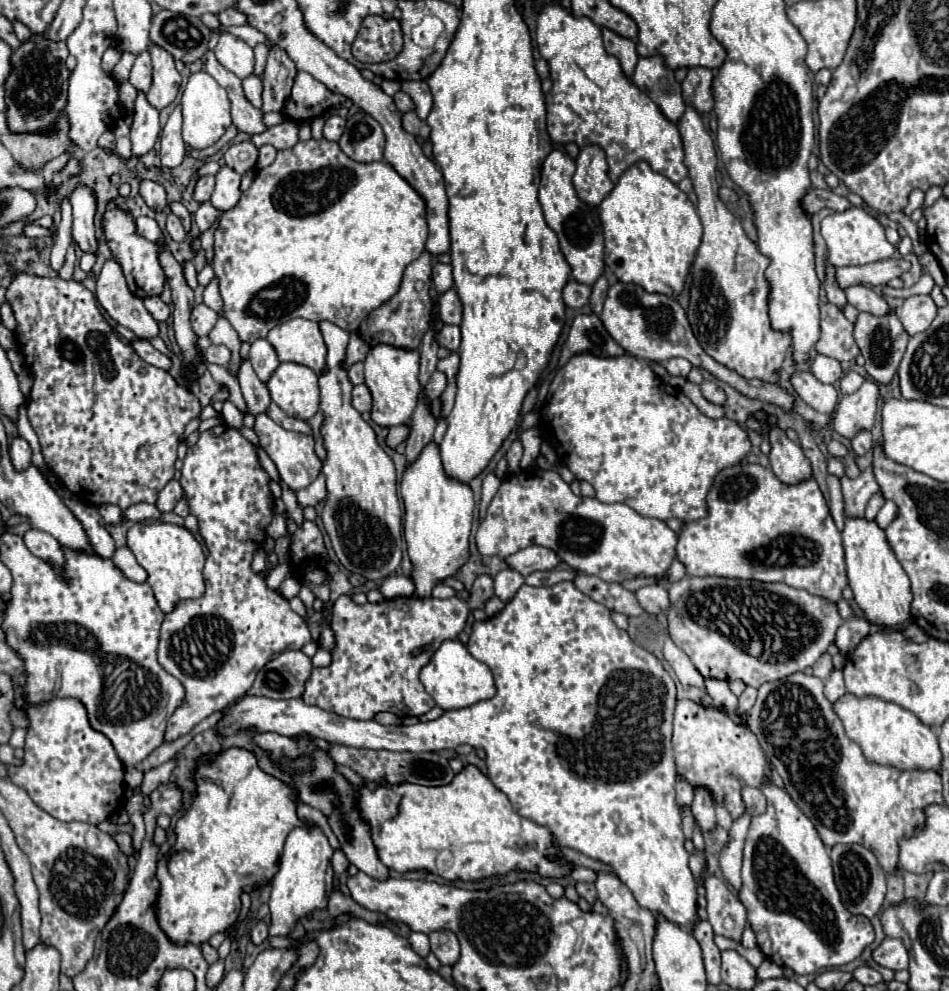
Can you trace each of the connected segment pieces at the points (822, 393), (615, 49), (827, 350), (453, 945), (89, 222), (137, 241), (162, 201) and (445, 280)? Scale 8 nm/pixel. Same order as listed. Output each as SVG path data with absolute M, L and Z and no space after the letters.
M799 372L791 378L797 396L821 414L833 414L835 410L835 388L819 382L811 372Z
M603 28L603 42L605 42L605 50L619 58L621 62L621 68L627 76L633 74L635 70L635 64L637 64L637 48L635 48L635 40L629 40L629 38L621 38L619 34L613 34L611 30L605 30Z
M821 304L821 338L815 350L839 362L855 360L859 356L859 348L855 350L853 324L835 304Z
M437 930L429 934L431 938L431 952L439 958L441 964L453 966L459 958L459 942L451 930Z
M77 186L71 192L71 206L73 206L73 240L81 246L83 252L97 252L97 238L95 238L95 212L97 200L95 192L89 186Z
M109 204L109 210L103 216L103 228L105 228L105 236L107 236L107 244L113 252L113 256L119 260L125 278L127 278L127 286L131 288L131 292L139 298L149 298L149 296L159 296L163 292L163 284L165 284L165 274L163 268L159 266L159 248L155 242L149 242L141 236L135 236L135 224L129 212L115 208L115 204Z
M143 180L139 194L141 194L141 198L145 200L145 204L147 204L149 208L153 208L155 212L163 212L163 210L167 208L165 190L163 190L161 184L151 182L151 180Z
M435 264L433 266L433 282L439 294L449 290L453 286L453 272L449 264Z

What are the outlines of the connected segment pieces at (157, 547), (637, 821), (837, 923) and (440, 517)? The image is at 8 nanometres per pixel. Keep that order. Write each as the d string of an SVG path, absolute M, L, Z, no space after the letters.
M153 522L153 524L135 524L127 532L127 546L135 554L137 562L147 570L149 586L155 592L159 608L163 612L171 612L173 606L181 600L199 598L205 592L203 582L203 564L205 554L195 536L177 524Z
M559 582L555 586L527 586L523 584L517 594L505 604L505 608L495 614L493 618L487 618L483 622L473 622L471 624L471 636L467 642L469 652L481 660L483 664L489 666L489 670L493 672L495 678L495 696L491 700L481 700L473 706L467 708L459 708L459 710L445 710L437 720L429 720L429 722L417 722L415 726L405 726L405 724L397 724L397 726L383 726L375 720L369 722L361 722L361 720L351 720L351 718L341 718L339 714L333 712L325 712L317 706L307 706L305 702L301 702L301 698L295 700L271 700L271 698L263 698L263 696L245 696L243 700L239 700L233 708L225 708L225 716L223 720L217 724L219 734L233 734L235 730L261 730L261 732L277 732L283 736L297 736L307 732L313 738L323 738L331 744L343 744L343 746L353 746L353 748L369 748L369 750L391 750L391 752L435 752L435 750L453 750L459 744L469 744L473 748L483 748L487 758L487 778L501 790L507 794L507 798L513 804L513 810L517 814L521 814L523 818L529 818L533 822L537 822L539 826L545 826L551 830L555 842L559 846L565 848L573 848L583 852L589 858L595 858L603 864L609 864L617 878L633 892L635 900L651 910L651 912L661 912L667 920L683 926L685 930L691 930L693 924L697 922L697 892L695 892L695 880L693 874L689 870L687 864L687 850L683 848L685 844L685 836L681 830L681 812L677 808L675 802L675 778L677 778L677 770L675 770L675 762L673 762L673 748L671 748L671 730L673 730L673 710L675 710L675 682L673 678L667 674L667 670L663 668L663 664L645 648L637 646L629 634L621 628L615 626L615 622L611 620L609 610L591 600L589 596L585 596L583 592L579 592L575 588L573 582Z
M765 782L761 790L767 796L767 812L751 818L743 852L743 888L737 892L741 904L747 908L747 922L757 936L757 946L765 958L777 966L791 968L795 974L815 974L853 962L875 940L869 918L845 910L833 880L829 848L821 842L813 822L797 808L791 796L773 782Z
M429 442L425 450L417 456L417 460L405 464L405 472L401 478L399 488L405 504L405 518L403 518L403 534L407 540L407 552L413 562L413 582L417 588L419 598L429 598L433 586L453 576L469 558L469 534L473 522L473 490L469 484L459 482L445 474L439 446Z

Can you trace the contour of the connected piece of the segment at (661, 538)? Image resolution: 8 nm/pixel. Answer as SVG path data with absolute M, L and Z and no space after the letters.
M533 466L503 480L501 488L489 504L485 520L477 528L475 544L479 554L499 558L507 558L517 550L523 550L533 544L545 546L559 552L561 560L581 574L597 576L605 582L623 582L627 578L661 576L663 572L667 572L669 564L675 560L677 534L663 520L639 516L627 504L601 504L595 498L575 496L569 484L563 482L555 470L543 470L541 476L541 472Z

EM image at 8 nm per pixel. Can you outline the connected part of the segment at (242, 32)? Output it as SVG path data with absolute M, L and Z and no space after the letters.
M245 24L245 26L231 26L231 28L223 28L221 26L221 32L229 32L237 36L252 48L255 48L259 43L267 42L267 36L263 32L259 32L257 28L249 26L249 24Z

